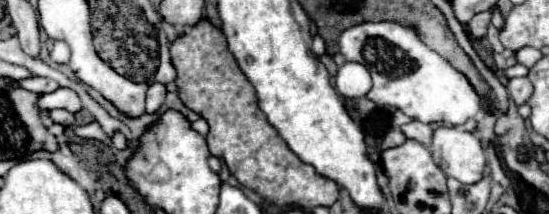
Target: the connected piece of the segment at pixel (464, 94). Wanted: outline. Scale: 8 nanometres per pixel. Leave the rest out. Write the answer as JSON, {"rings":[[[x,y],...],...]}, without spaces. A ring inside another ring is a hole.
{"rings":[[[396,22],[360,24],[340,34],[338,46],[346,60],[360,62],[370,70],[374,86],[368,98],[380,106],[394,106],[420,122],[442,122],[446,126],[464,124],[482,110],[482,96],[470,80],[454,70],[446,58],[420,42],[412,28]]]}

